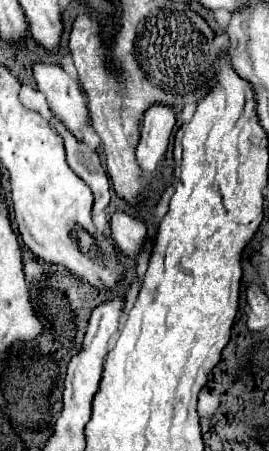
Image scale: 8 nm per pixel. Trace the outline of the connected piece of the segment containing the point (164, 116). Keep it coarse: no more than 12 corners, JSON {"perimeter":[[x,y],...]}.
{"perimeter":[[153,104],[135,148],[143,172],[155,172],[169,146],[177,110]]}

